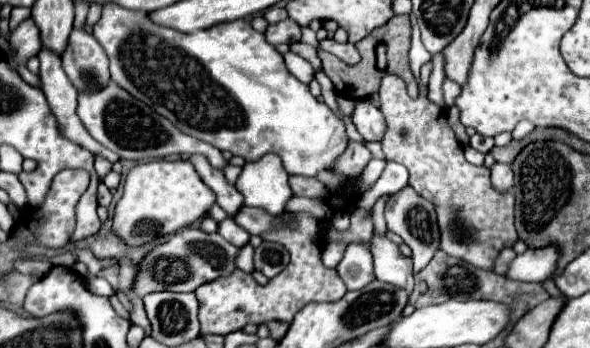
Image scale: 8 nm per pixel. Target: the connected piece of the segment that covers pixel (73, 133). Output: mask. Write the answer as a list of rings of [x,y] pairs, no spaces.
[[[41,47],[41,51],[39,51],[37,57],[39,57],[39,61],[41,61],[41,73],[39,73],[39,77],[41,77],[41,89],[43,89],[43,93],[45,93],[47,101],[49,101],[49,105],[51,105],[51,111],[55,113],[55,117],[57,117],[57,121],[59,121],[59,127],[61,127],[61,131],[65,133],[65,137],[69,137],[71,141],[83,145],[85,149],[89,149],[89,151],[95,153],[95,155],[99,153],[99,155],[103,155],[103,157],[109,157],[111,163],[119,161],[117,153],[113,153],[113,151],[105,149],[101,143],[93,141],[93,137],[89,137],[89,131],[81,125],[81,119],[79,119],[77,113],[75,113],[75,109],[77,109],[77,91],[75,91],[73,85],[67,81],[67,75],[65,75],[63,65],[61,65],[61,57],[59,57],[57,53],[49,51],[47,47]]]

